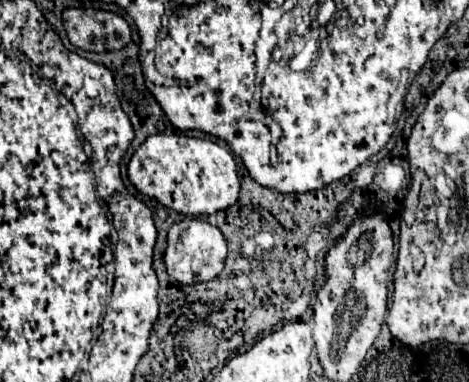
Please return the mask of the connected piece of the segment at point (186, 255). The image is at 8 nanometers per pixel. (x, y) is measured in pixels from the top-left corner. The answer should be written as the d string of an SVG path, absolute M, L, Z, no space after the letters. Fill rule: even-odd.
M185 218L175 222L167 234L167 252L165 252L165 266L167 274L181 282L181 284L197 284L209 282L223 270L227 258L227 244L217 226L211 226L207 220L199 218Z

